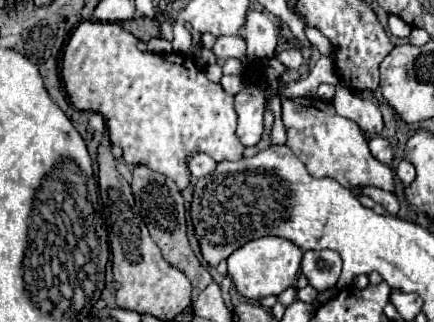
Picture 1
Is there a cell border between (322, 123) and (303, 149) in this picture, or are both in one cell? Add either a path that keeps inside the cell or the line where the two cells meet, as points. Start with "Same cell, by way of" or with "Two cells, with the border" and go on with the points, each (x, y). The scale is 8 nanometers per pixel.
Same cell, by way of (318, 153)

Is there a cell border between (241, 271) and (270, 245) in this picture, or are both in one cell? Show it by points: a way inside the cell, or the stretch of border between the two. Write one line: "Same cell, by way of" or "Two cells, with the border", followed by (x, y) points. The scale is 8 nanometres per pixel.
Same cell, by way of (238, 269)

